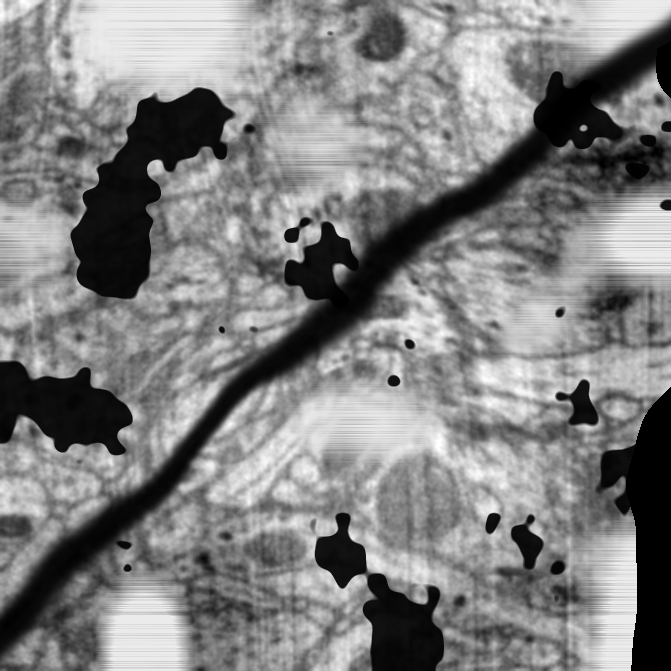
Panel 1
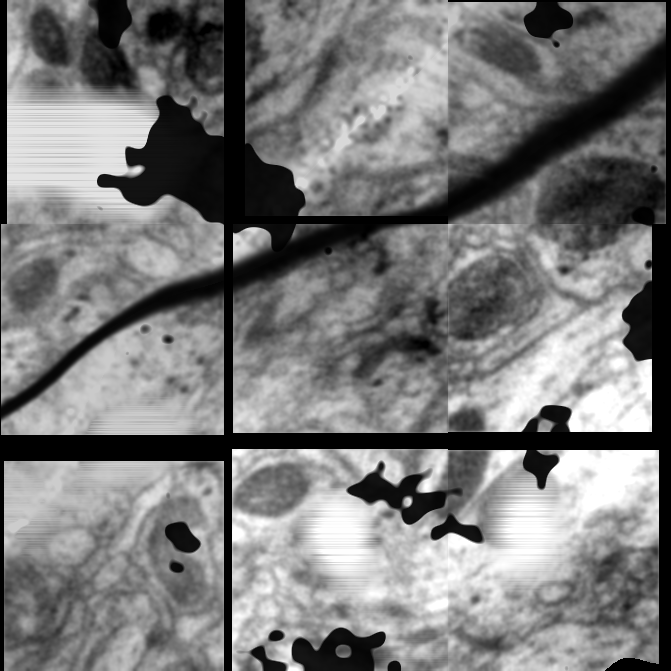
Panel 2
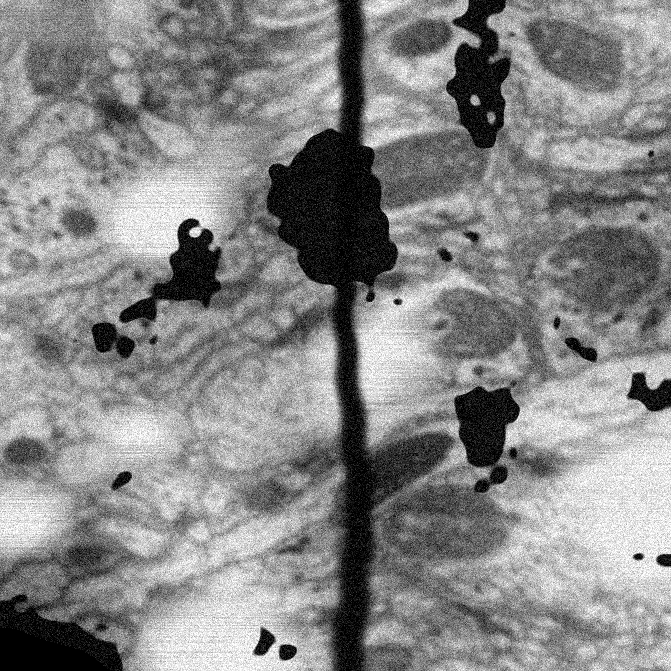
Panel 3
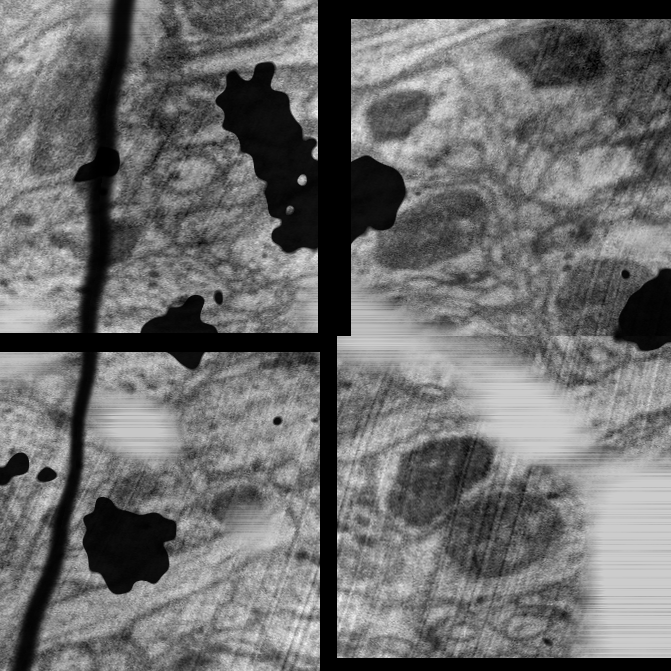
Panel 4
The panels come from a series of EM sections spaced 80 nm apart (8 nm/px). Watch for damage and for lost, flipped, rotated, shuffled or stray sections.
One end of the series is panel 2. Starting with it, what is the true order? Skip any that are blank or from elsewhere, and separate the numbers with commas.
2, 4, 3, 1

